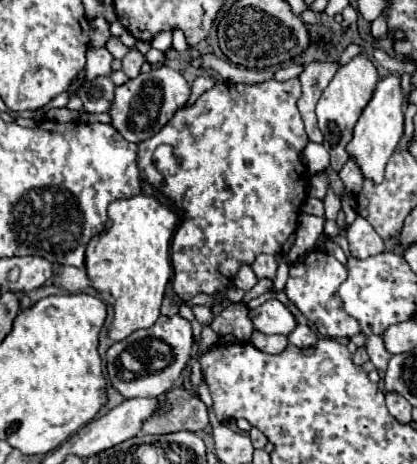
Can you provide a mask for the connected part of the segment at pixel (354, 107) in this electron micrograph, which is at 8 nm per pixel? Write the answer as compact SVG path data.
M357 55L347 65L337 69L335 77L331 79L331 83L325 87L325 91L319 97L317 119L319 119L319 129L321 129L323 137L325 137L323 147L329 151L329 155L331 155L331 169L337 171L337 173L341 171L343 163L347 163L347 159L349 159L345 147L351 141L353 127L355 127L363 107L371 101L371 95L375 91L375 83L377 81L379 81L379 73L375 69L375 65L369 59Z

